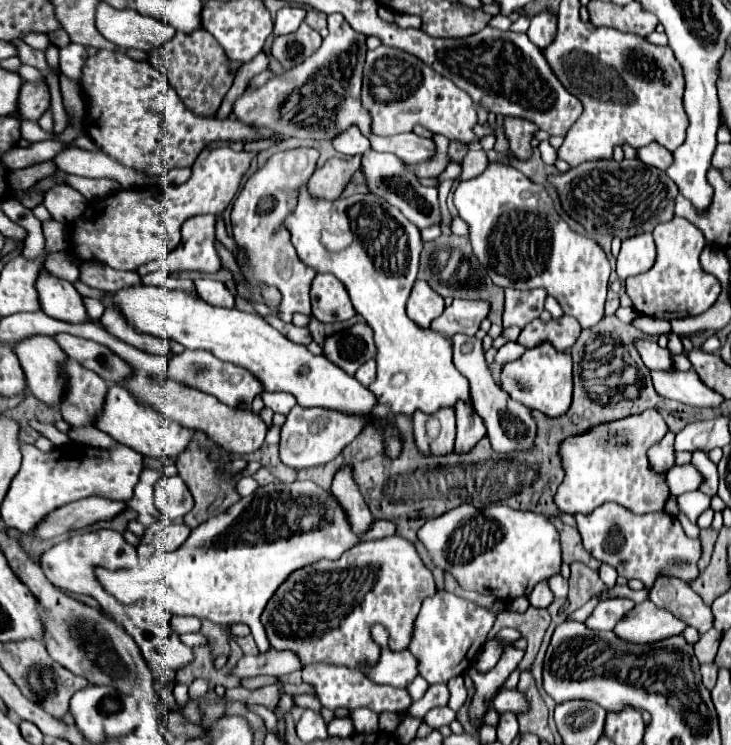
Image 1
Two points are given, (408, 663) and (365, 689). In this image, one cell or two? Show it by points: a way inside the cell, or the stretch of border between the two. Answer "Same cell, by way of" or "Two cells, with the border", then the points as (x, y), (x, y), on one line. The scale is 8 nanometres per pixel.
Two cells, with the border (359, 670), (367, 678), (370, 678), (370, 681), (373, 681), (374, 683), (379, 683), (380, 685), (391, 685), (392, 687), (406, 688)

